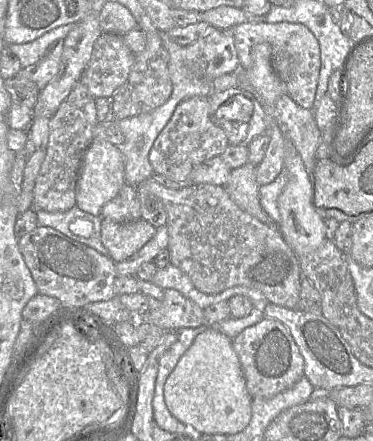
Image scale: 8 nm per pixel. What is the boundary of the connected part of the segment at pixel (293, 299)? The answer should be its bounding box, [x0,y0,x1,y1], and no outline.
[146,179,303,308]

